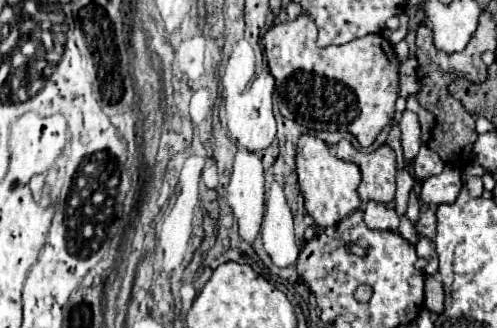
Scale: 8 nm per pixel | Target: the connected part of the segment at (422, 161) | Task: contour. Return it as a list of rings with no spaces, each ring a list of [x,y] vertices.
[[[422,147],[420,153],[414,159],[414,177],[416,179],[428,179],[438,175],[444,169],[444,161],[428,147]]]

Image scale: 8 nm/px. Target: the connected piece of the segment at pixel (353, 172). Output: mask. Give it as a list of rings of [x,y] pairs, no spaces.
[[[302,135],[298,139],[296,149],[296,171],[300,179],[300,191],[304,197],[306,211],[320,227],[332,227],[338,221],[342,221],[348,213],[356,211],[360,205],[358,197],[358,185],[362,181],[358,165],[352,165],[348,161],[338,159],[330,153],[330,145],[314,135]]]

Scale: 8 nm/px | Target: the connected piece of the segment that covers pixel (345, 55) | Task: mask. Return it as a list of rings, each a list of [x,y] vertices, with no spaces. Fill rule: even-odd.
[[[302,13],[296,21],[274,25],[262,37],[268,67],[276,79],[280,113],[312,131],[348,131],[356,135],[362,147],[370,147],[376,141],[376,137],[382,133],[382,129],[392,123],[396,111],[400,61],[394,53],[394,47],[388,39],[384,39],[378,33],[370,33],[346,45],[338,45],[338,47],[330,45],[324,49],[316,47],[316,37],[318,37],[316,23],[306,13]]]

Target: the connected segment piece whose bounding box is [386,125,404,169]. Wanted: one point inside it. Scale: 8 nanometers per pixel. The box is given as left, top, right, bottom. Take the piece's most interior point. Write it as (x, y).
(394, 138)

